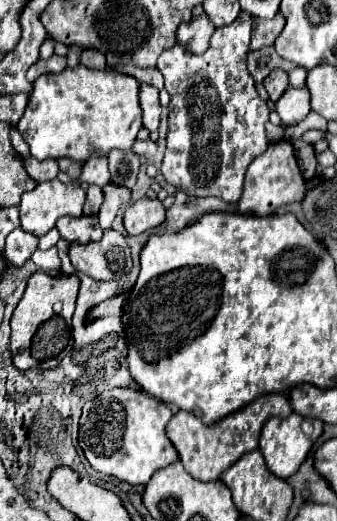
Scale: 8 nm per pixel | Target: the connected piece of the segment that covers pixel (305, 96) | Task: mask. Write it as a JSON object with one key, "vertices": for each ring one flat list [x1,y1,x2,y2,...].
{"vertices":[[290,87,278,101,276,111,282,119,282,125,300,123,310,111,310,91,308,87]]}

